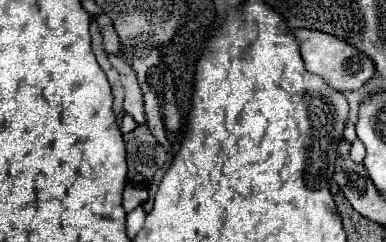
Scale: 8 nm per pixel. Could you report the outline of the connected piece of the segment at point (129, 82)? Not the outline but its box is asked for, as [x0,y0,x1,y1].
[109,55,147,125]

